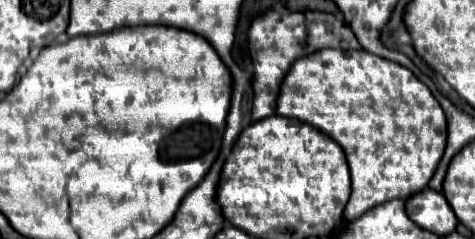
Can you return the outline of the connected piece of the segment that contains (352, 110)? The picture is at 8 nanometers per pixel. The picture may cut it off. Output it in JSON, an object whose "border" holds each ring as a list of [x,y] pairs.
{"border":[[[325,49],[307,59],[299,59],[283,81],[279,95],[279,115],[299,119],[331,139],[335,139],[349,163],[351,171],[351,199],[345,207],[345,219],[355,221],[371,207],[391,199],[409,199],[423,191],[437,171],[439,159],[447,145],[447,115],[433,93],[407,67],[375,57],[367,51],[339,51]]]}

